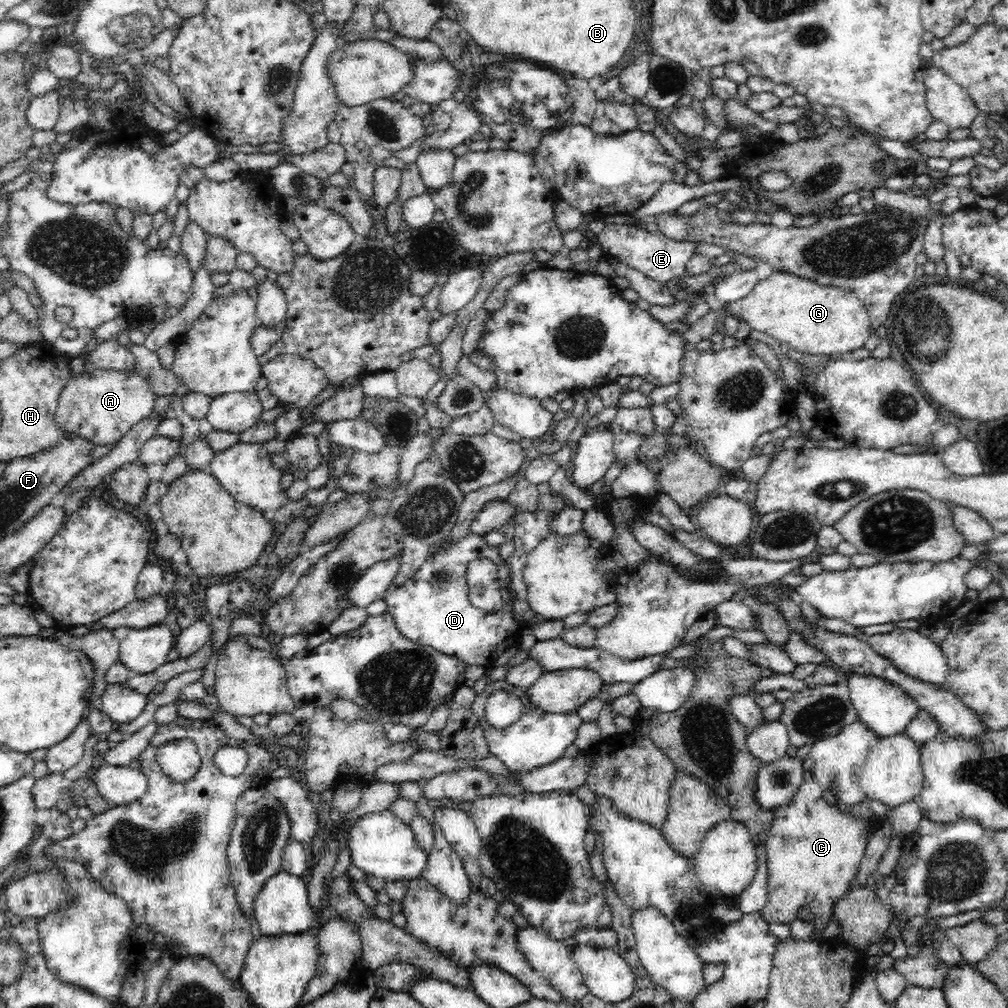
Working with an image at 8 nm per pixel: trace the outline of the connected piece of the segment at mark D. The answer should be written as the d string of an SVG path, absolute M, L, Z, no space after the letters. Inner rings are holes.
M470 532L460 537L454 544L445 549L428 555L422 566L403 585L390 585L383 592L382 600L388 605L387 612L394 618L400 633L410 641L421 646L431 647L443 654L450 654L469 665L492 667L494 662L520 637L521 627L516 623L513 612L512 595L510 595L511 570L509 563L504 561L498 553L499 546L488 546L484 536ZM490 559L498 566L498 579L502 592L502 606L500 614L491 614L472 605L469 599L469 586L466 580L468 565L472 560Z

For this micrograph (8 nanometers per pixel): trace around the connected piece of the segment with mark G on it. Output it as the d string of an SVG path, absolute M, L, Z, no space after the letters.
M786 270L772 272L766 280L759 281L744 298L725 303L716 311L710 310L691 323L689 329L680 334L686 344L696 344L713 335L716 320L721 314L737 317L747 322L752 332L806 354L846 355L862 348L871 334L869 312L856 294L832 286L821 286L793 276Z

